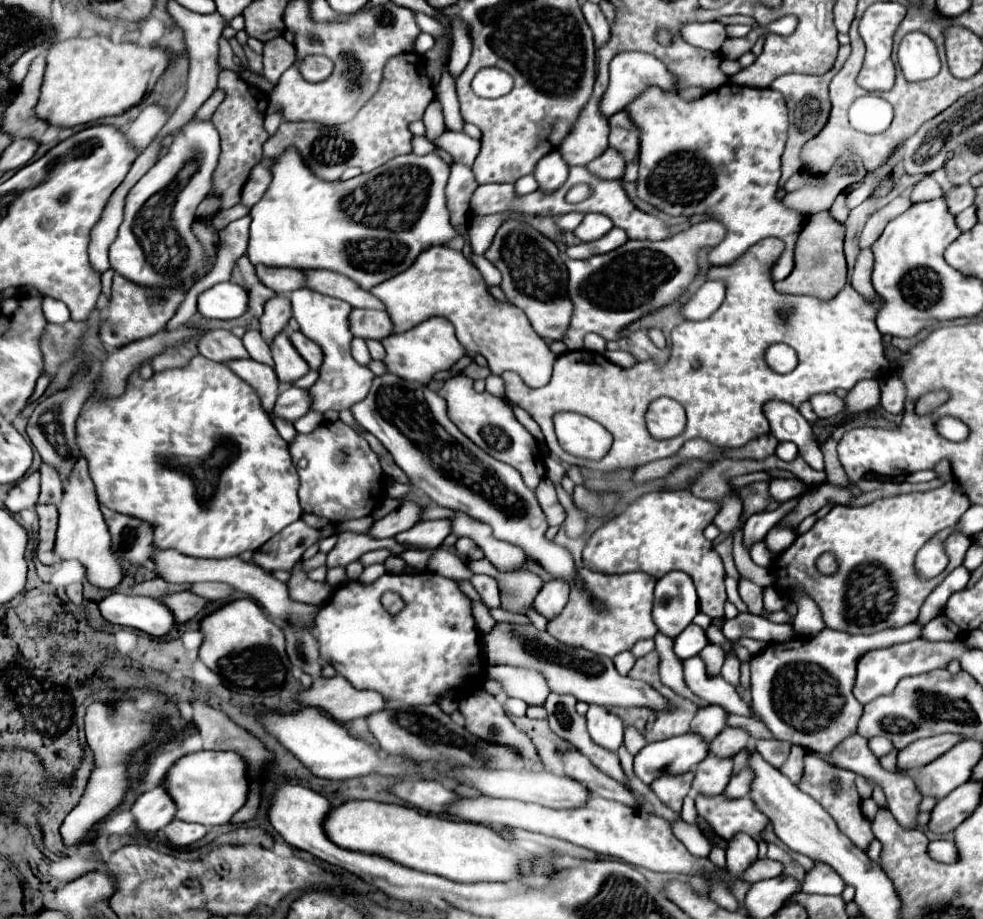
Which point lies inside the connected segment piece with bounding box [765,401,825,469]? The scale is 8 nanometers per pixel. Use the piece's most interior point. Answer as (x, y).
(787, 424)

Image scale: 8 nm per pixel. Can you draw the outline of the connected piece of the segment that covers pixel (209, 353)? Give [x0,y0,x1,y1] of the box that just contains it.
[199,329,249,363]

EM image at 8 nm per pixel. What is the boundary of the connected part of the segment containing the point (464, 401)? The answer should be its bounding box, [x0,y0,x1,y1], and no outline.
[439,375,545,489]

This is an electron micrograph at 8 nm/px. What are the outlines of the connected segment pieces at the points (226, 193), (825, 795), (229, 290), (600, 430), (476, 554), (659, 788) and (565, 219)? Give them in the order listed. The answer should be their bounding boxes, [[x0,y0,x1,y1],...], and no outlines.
[[211,71,269,211],[797,753,873,849],[197,281,247,319],[553,413,609,459],[455,537,483,559],[651,771,695,811],[555,213,583,231]]

